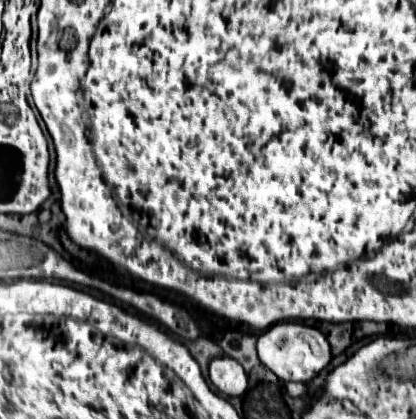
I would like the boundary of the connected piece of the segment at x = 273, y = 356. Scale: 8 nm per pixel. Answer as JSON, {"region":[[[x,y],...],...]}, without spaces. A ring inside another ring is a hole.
{"region":[[[292,321],[276,323],[258,337],[258,357],[282,381],[302,381],[302,383],[310,381],[332,359],[330,345],[318,329],[302,323],[292,323]]]}

